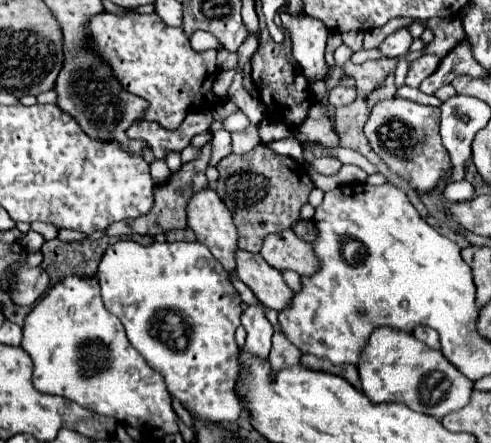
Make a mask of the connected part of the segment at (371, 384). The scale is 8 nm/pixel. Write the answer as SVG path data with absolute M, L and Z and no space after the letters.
M380 327L370 335L370 341L358 361L358 373L364 395L380 403L402 403L414 411L442 419L446 413L462 409L470 401L474 381L452 367L442 351L434 351L416 341L410 333Z

